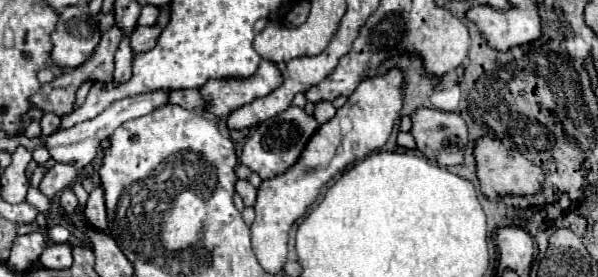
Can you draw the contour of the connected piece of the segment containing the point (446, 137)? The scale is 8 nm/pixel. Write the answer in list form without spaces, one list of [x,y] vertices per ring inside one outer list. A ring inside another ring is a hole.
[[[419,108],[413,114],[411,134],[421,154],[441,166],[463,162],[467,148],[467,126],[461,116],[441,110]]]

